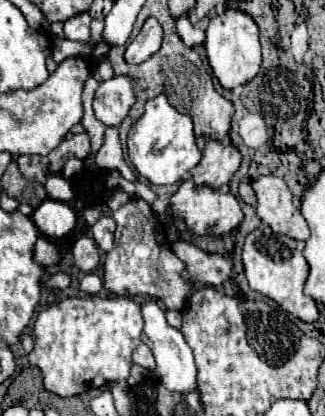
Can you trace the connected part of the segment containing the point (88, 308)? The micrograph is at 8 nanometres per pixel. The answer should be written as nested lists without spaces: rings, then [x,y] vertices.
[[[93,295],[93,297],[83,297],[83,299],[79,297],[65,299],[37,315],[35,325],[33,325],[35,347],[29,353],[29,363],[41,369],[47,391],[57,393],[61,397],[75,397],[93,387],[103,387],[105,383],[115,383],[119,379],[129,377],[129,369],[133,365],[131,353],[141,343],[141,329],[143,329],[141,307],[127,297],[103,299],[99,295]]]

